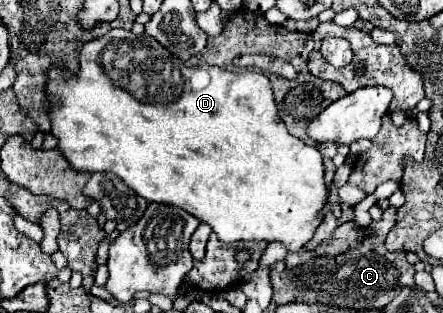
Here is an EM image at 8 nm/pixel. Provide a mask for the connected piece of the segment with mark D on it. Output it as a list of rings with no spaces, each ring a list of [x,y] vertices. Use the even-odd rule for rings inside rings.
[[[112,29],[104,37],[94,39],[90,43],[84,43],[80,49],[80,71],[78,77],[72,77],[68,71],[64,71],[60,65],[50,69],[50,85],[48,95],[52,103],[52,135],[58,137],[58,149],[64,151],[66,159],[74,169],[98,173],[98,171],[110,171],[116,173],[130,189],[134,189],[140,197],[148,201],[158,201],[166,205],[176,205],[202,223],[210,225],[212,231],[218,235],[224,243],[234,241],[278,241],[288,251],[300,251],[316,233],[324,219],[324,207],[328,201],[328,185],[324,183],[324,165],[322,155],[318,147],[310,147],[298,137],[290,135],[284,127],[282,119],[278,117],[278,109],[274,103],[274,93],[270,79],[264,73],[246,71],[246,73],[232,73],[214,65],[202,65],[200,67],[186,67],[178,57],[174,57],[170,51],[166,51],[156,39],[150,39],[148,35],[134,35],[126,29]]]

